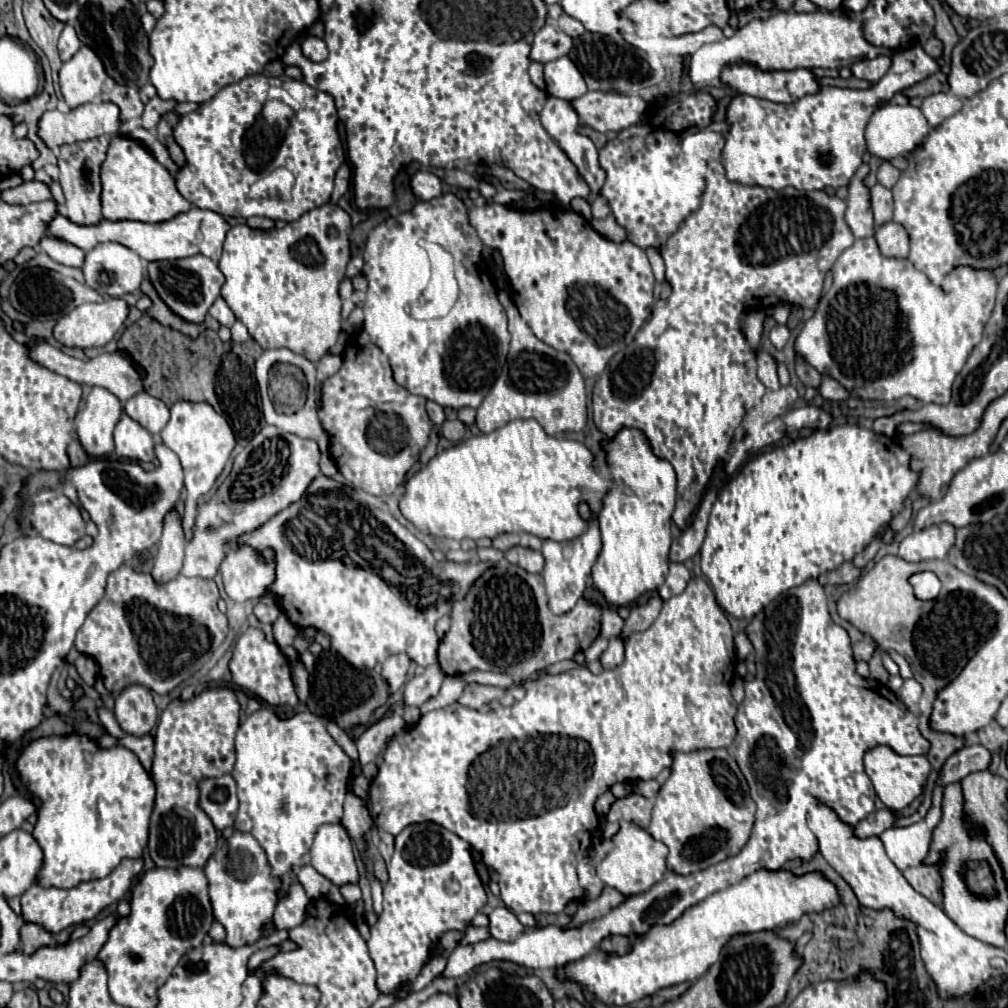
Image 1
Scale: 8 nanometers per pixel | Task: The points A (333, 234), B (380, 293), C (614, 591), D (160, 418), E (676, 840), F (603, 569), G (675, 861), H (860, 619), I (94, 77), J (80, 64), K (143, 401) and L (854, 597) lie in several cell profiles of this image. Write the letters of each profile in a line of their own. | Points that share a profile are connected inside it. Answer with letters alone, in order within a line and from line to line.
A
B
C F
D K
E G
H L
I J

